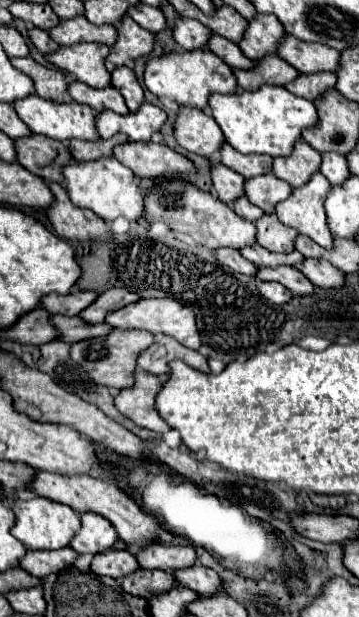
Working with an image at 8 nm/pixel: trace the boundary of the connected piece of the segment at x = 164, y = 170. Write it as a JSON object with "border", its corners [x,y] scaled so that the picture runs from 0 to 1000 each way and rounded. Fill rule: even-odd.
{"border":[[[384,229],[323,235],[318,254],[368,274],[384,287],[507,287],[507,280],[540,277],[540,267],[501,248],[451,232]]]}

